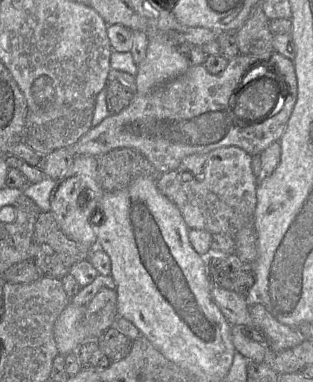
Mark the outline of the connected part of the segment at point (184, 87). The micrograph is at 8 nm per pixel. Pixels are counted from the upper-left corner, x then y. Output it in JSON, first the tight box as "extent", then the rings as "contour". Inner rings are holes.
{"extent":[70,51,297,174],"contour":[[[273,51],[269,56],[247,56],[240,53],[228,61],[226,68],[219,74],[210,74],[203,65],[189,66],[181,75],[164,82],[147,93],[135,93],[129,105],[118,114],[112,114],[103,121],[91,127],[75,144],[70,147],[73,156],[89,155],[99,157],[117,148],[132,148],[140,152],[154,167],[157,174],[179,170],[182,160],[192,154],[204,154],[214,149],[235,146],[243,149],[251,156],[260,153],[272,143],[279,142],[283,135],[287,122],[292,113],[297,98],[297,82],[293,61]],[[257,64],[277,64],[278,69],[256,66]],[[255,69],[267,71],[266,74],[255,74]],[[249,72],[246,79],[248,85],[263,78],[274,80],[278,89],[281,88],[280,99],[272,111],[264,118],[255,122],[247,123],[240,121],[234,115],[234,103],[237,92],[242,90],[241,80]]]}

